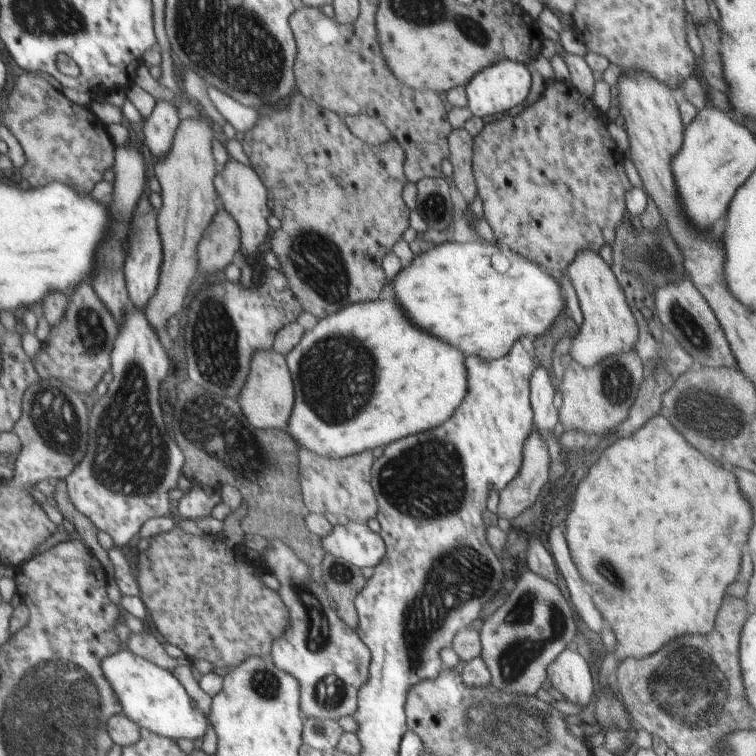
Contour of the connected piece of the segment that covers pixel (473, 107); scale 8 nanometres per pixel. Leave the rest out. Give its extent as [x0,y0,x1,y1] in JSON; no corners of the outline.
[464,60,531,118]

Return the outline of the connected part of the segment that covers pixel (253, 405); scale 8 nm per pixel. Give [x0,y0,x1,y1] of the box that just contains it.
[237,348,295,430]

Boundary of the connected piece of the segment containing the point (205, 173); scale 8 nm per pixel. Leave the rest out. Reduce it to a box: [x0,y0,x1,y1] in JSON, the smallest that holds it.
[146,109,219,344]

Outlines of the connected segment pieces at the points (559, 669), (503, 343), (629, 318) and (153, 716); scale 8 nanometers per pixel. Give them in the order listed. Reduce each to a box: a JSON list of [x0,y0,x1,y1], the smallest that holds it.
[[547,649,593,706],[391,241,565,360],[566,248,637,368],[101,649,207,742]]

